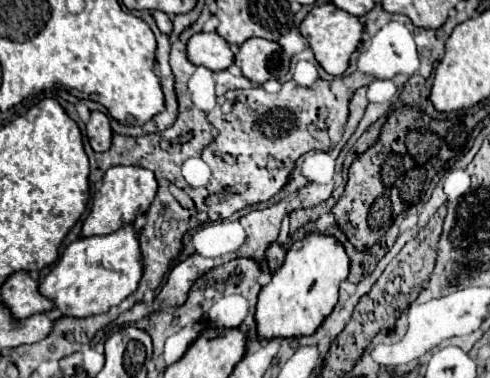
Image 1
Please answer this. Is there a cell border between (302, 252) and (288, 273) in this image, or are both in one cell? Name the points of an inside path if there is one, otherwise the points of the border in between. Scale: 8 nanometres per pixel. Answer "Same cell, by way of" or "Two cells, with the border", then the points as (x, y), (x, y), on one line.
Same cell, by way of (288, 272)

